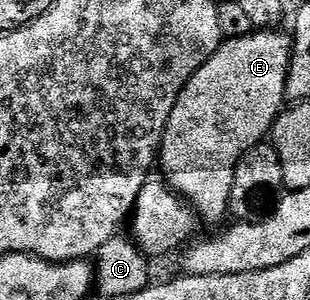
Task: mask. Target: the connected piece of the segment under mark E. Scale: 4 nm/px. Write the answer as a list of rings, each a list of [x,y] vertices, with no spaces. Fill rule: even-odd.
[[[279,30],[256,31],[241,39],[230,39],[221,43],[209,57],[206,65],[190,77],[182,89],[170,121],[160,143],[159,166],[164,166],[163,178],[177,195],[191,203],[193,211],[201,220],[223,224],[229,214],[231,187],[234,185],[235,167],[239,159],[254,145],[265,142],[280,112],[286,103],[284,86],[288,80],[288,63],[292,59],[292,44],[289,36],[279,35]]]

